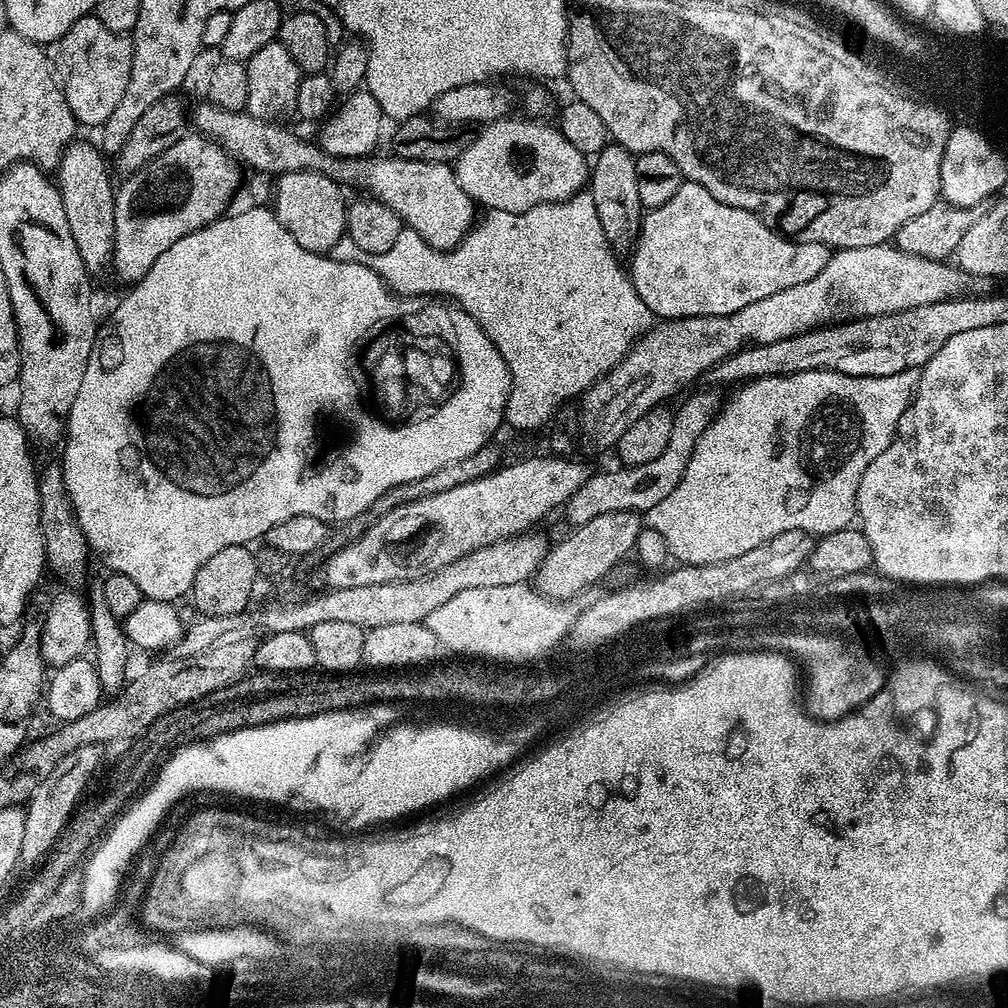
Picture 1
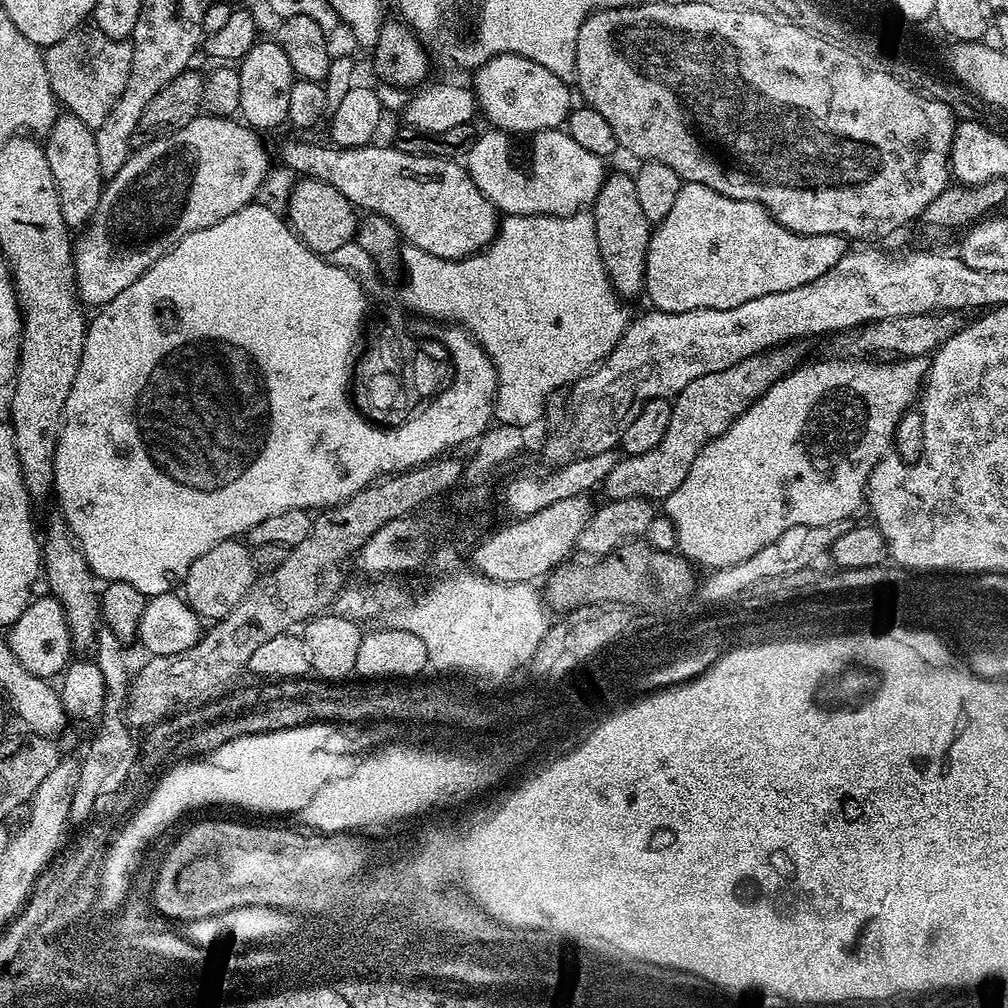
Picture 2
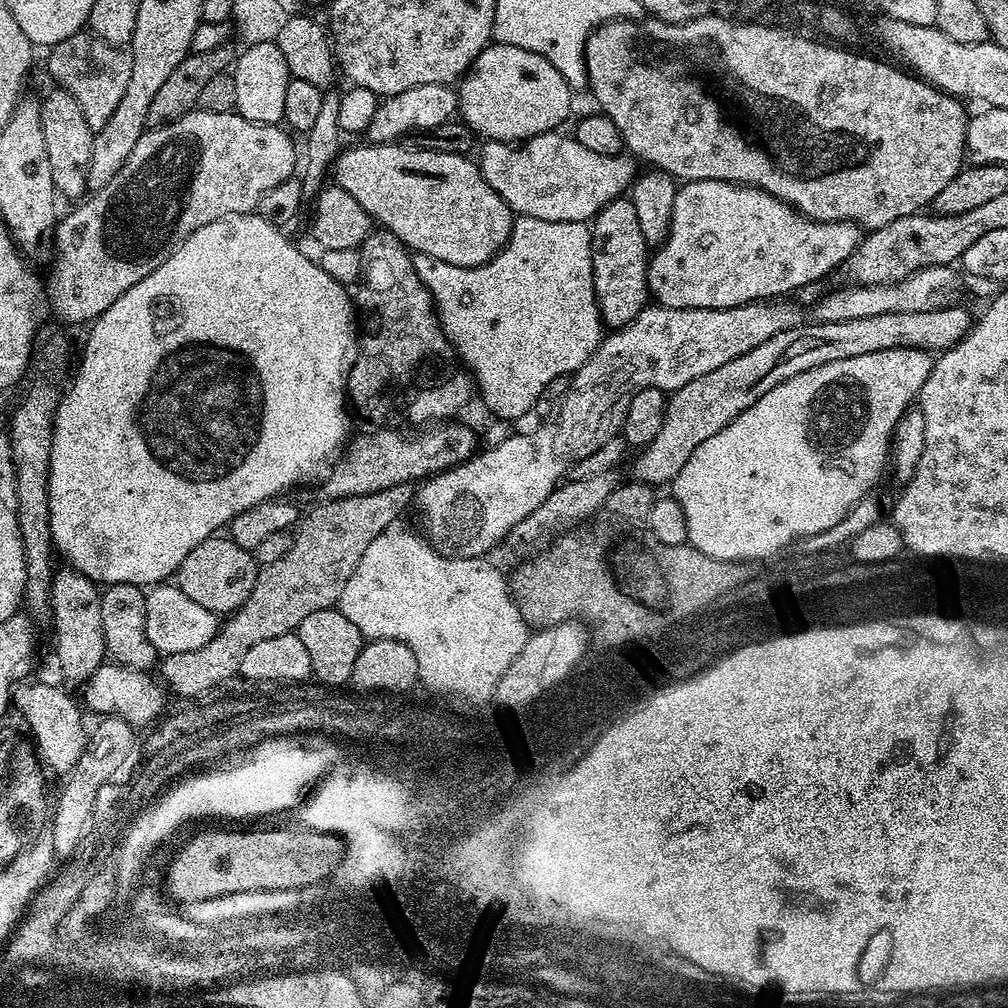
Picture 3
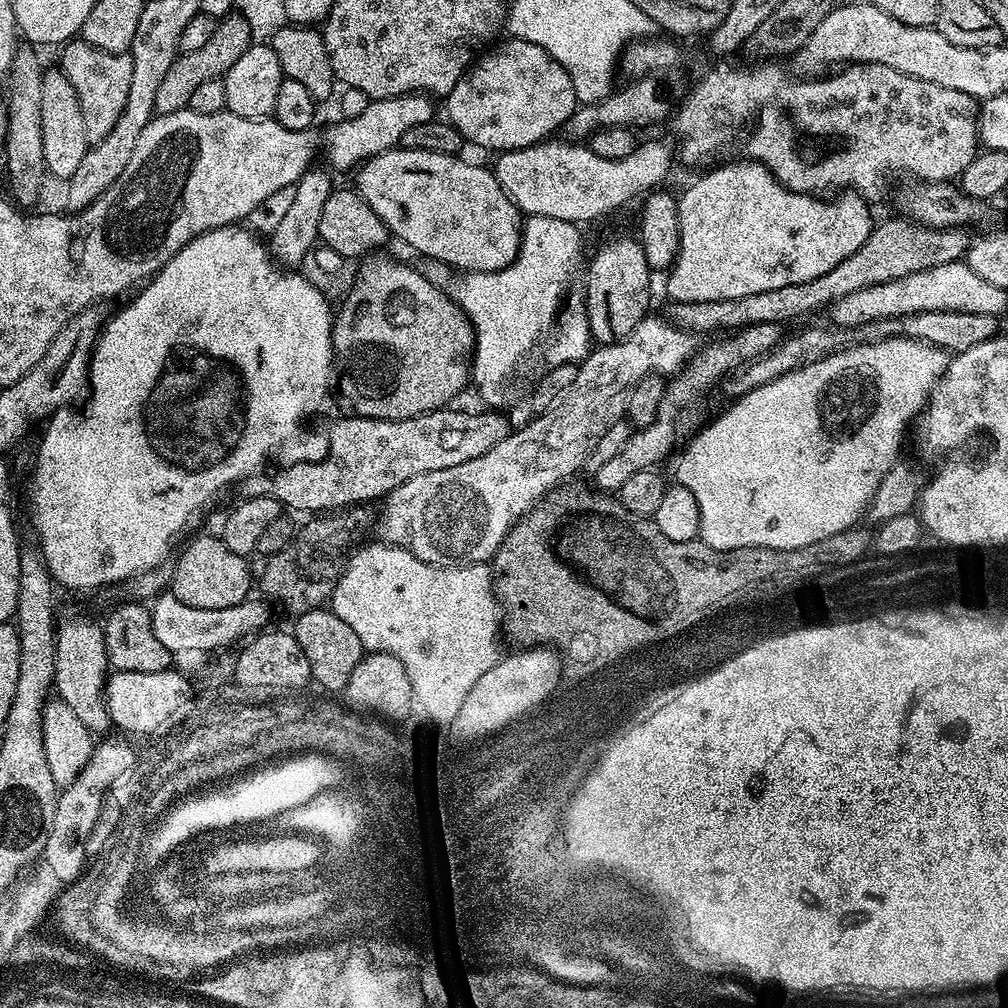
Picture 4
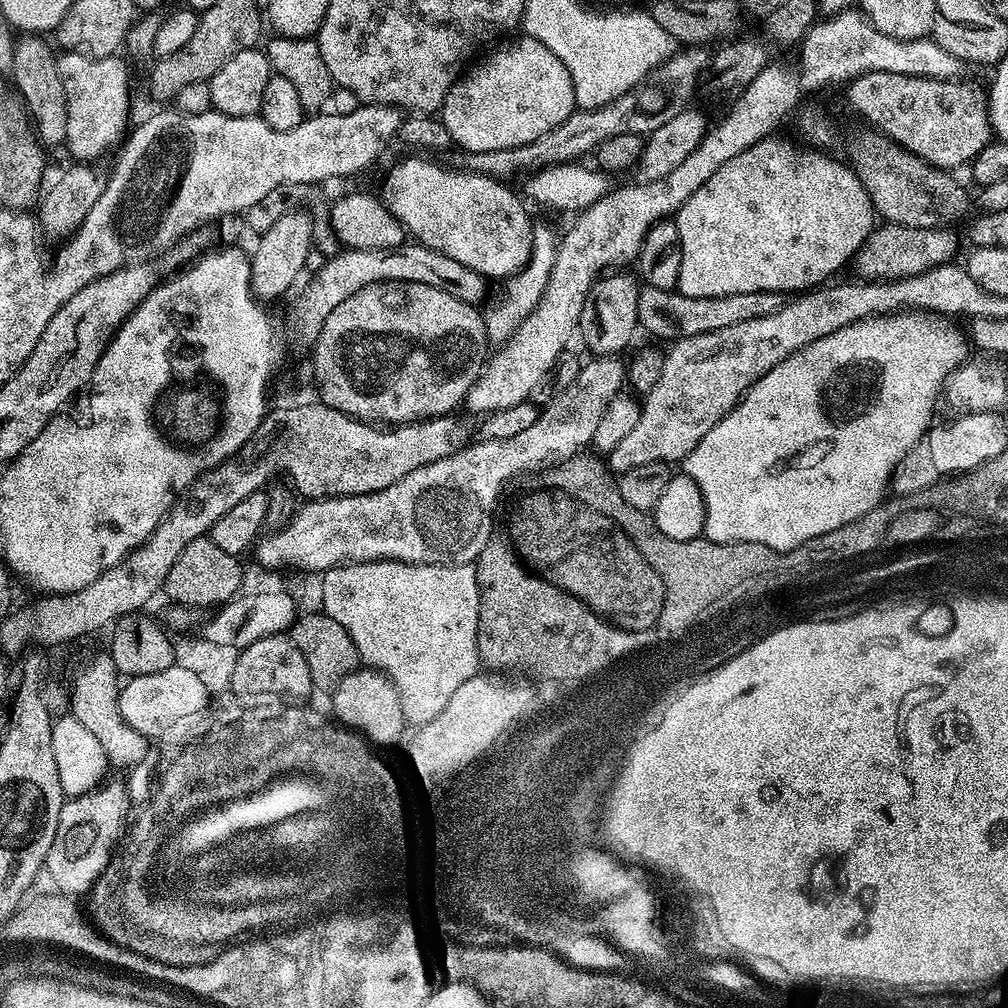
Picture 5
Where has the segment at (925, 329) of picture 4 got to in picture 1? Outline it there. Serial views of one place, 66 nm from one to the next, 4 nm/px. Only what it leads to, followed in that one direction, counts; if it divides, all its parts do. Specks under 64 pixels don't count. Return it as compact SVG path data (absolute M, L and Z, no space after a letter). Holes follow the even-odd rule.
M719 391L696 392L684 405L675 409L672 421L674 430L670 430L670 442L666 442L666 450L645 464L629 464L616 466L613 472L600 472L589 475L588 481L564 505L562 515L569 520L569 525L585 524L607 512L645 513L650 506L658 506L662 498L667 498L674 491L674 486L682 482L682 474L686 474L686 466L690 466L690 458L694 454L694 446L698 446L698 438L710 426L717 412L722 407L722 396Z

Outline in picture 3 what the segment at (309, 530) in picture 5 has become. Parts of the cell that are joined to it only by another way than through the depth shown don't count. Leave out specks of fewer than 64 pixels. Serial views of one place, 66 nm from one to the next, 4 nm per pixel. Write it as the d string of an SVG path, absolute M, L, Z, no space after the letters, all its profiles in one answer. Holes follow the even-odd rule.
M757 302L737 308L665 308L658 303L645 306L626 327L605 335L595 354L574 373L574 383L551 418L540 422L533 432L508 436L501 444L485 452L483 449L472 459L429 476L419 485L418 504L420 500L420 512L425 522L432 524L431 543L445 556L487 557L488 551L499 540L500 543L507 541L522 518L546 502L549 494L571 473L576 463L594 454L598 446L613 439L623 429L626 410L630 410L633 398L642 389L657 388L665 394L677 392L686 386L686 382L694 382L694 378L702 378L702 374L710 374L710 370L726 366L726 362L738 358L738 354L746 354L746 350L762 346L766 338L774 338L774 334L801 324L801 309L795 303L784 303L788 302Z

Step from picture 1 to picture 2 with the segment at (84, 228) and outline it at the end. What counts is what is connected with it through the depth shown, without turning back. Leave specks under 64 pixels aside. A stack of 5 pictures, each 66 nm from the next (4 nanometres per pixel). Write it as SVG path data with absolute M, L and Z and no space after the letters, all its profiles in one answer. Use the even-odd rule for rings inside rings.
M60 114L57 115L54 126L46 136L44 153L46 162L50 162L50 174L54 174L54 186L58 186L58 202L62 206L62 218L68 223L69 229L83 229L98 210L98 202L104 193L106 183L105 177L100 174L95 131L86 126L82 118Z

